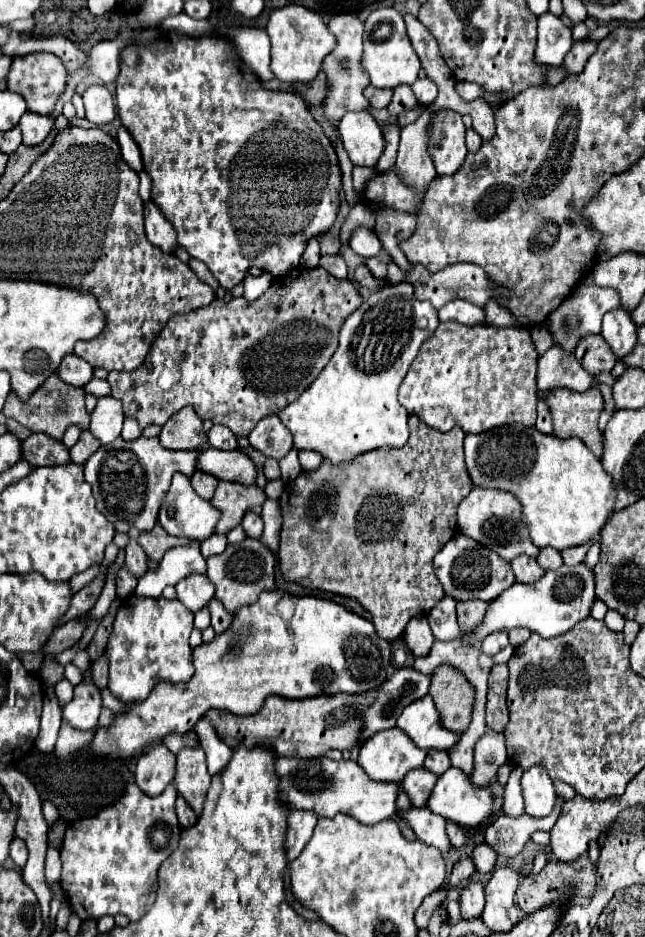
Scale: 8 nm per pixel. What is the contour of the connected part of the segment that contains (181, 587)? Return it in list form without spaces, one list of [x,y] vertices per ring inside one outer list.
[[[192,574],[176,584],[176,596],[190,612],[198,612],[214,598],[214,586],[206,576]]]

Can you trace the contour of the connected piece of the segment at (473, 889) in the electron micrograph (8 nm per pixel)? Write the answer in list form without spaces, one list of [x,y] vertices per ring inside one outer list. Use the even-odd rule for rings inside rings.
[[[468,884],[460,896],[460,906],[462,906],[462,918],[464,920],[474,920],[480,918],[484,910],[484,886],[482,884]]]

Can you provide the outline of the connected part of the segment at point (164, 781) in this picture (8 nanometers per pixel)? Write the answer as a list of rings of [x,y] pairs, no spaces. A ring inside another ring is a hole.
[[[154,744],[136,760],[136,784],[148,796],[158,796],[176,774],[176,756],[164,746]]]

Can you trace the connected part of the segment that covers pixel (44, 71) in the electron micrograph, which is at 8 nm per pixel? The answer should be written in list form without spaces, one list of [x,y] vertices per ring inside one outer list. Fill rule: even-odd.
[[[36,52],[36,54],[16,56],[6,82],[8,82],[10,92],[18,92],[26,100],[26,106],[30,112],[36,112],[42,116],[52,116],[58,98],[64,94],[66,76],[68,76],[68,70],[60,58],[54,58],[54,54]]]

